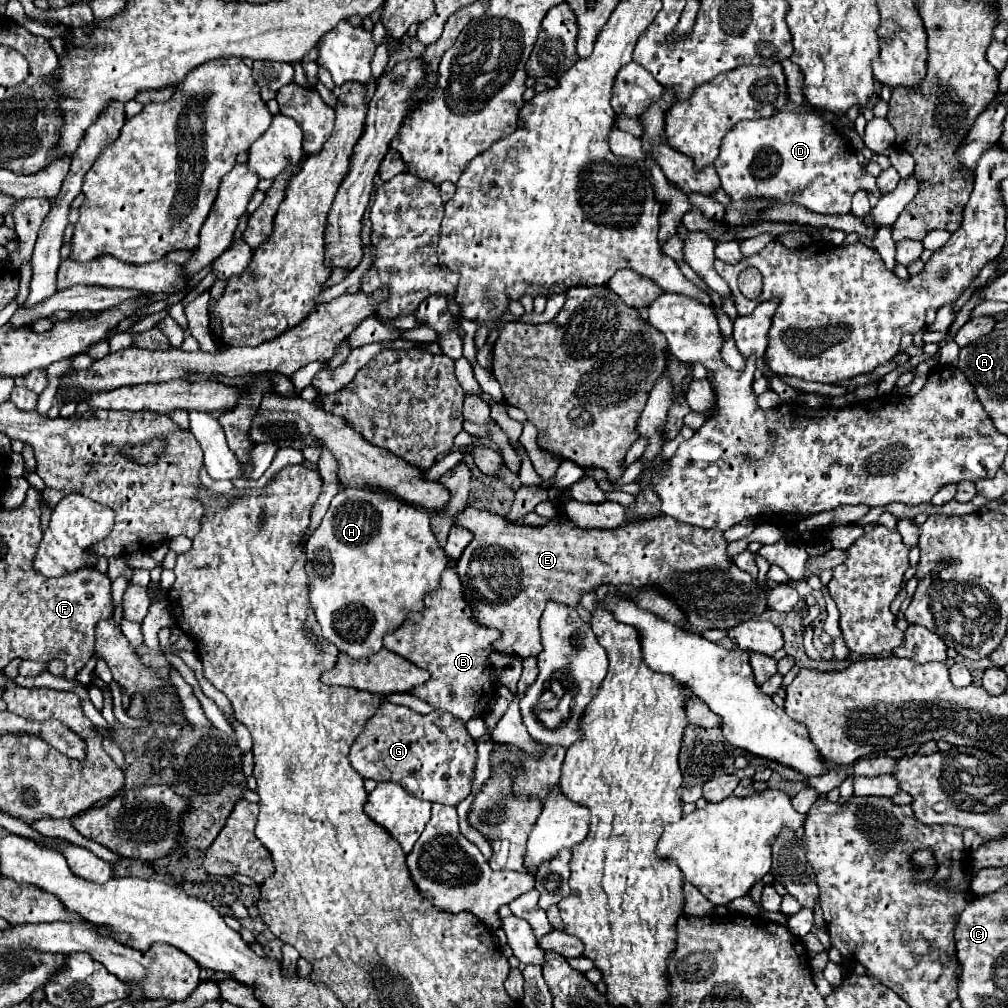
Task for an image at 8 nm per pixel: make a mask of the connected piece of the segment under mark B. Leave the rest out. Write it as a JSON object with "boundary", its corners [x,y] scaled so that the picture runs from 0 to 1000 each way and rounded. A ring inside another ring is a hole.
{"boundary":[[[443,562],[436,583],[422,591],[422,603],[416,609],[406,609],[398,625],[380,633],[380,641],[428,669],[422,679],[408,685],[410,690],[434,704],[447,706],[461,718],[467,712],[479,712],[493,690],[491,679],[487,677],[491,663],[485,657],[485,649],[489,647],[489,637],[495,633],[495,625],[481,623],[469,613],[469,601],[459,589],[451,562]]]}

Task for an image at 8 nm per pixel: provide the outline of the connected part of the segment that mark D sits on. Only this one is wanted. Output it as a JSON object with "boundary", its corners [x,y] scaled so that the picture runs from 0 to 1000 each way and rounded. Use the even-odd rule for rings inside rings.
{"boundary":[[[771,111],[765,117],[731,121],[723,129],[723,133],[719,133],[713,147],[713,155],[709,157],[707,165],[715,177],[715,187],[727,196],[727,202],[721,206],[723,224],[741,222],[749,216],[751,208],[745,208],[739,202],[747,194],[771,196],[775,200],[789,200],[813,212],[840,212],[844,208],[844,194],[858,183],[860,190],[874,196],[870,179],[852,165],[850,155],[840,145],[840,141],[828,131],[828,127],[820,119],[816,119],[814,115],[807,115],[803,111]]]}

